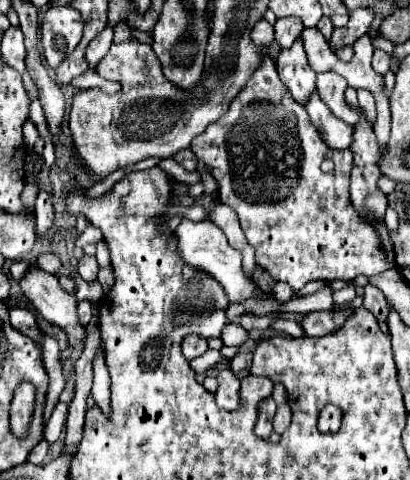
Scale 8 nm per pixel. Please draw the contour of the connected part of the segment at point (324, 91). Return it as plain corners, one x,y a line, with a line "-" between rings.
319,72
317,74
317,90
321,100
333,110
333,114
347,124
359,124
361,117
366,117
366,113
360,108
349,108
349,104
343,98
343,92
347,88
347,80
335,72

